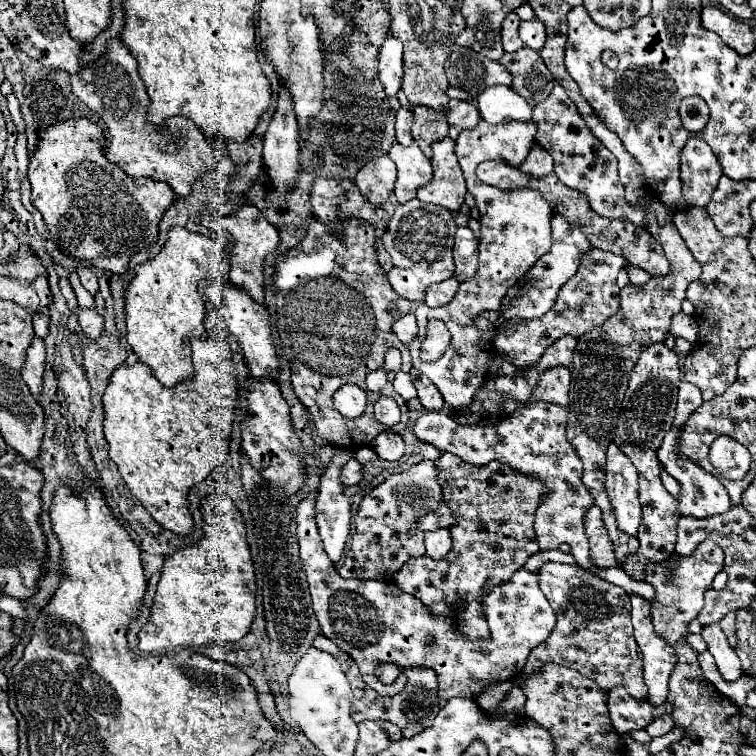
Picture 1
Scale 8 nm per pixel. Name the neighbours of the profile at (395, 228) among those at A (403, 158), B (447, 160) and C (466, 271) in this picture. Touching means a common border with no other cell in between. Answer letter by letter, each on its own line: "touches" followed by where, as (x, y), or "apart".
A: touches (407, 200)
B: touches (433, 204)
C: touches (452, 250)

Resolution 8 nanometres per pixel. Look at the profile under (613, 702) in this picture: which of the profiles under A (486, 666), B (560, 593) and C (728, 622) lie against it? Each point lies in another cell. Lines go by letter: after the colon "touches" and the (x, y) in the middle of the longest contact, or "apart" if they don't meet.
A: apart
B: touches (627, 692)
C: apart

